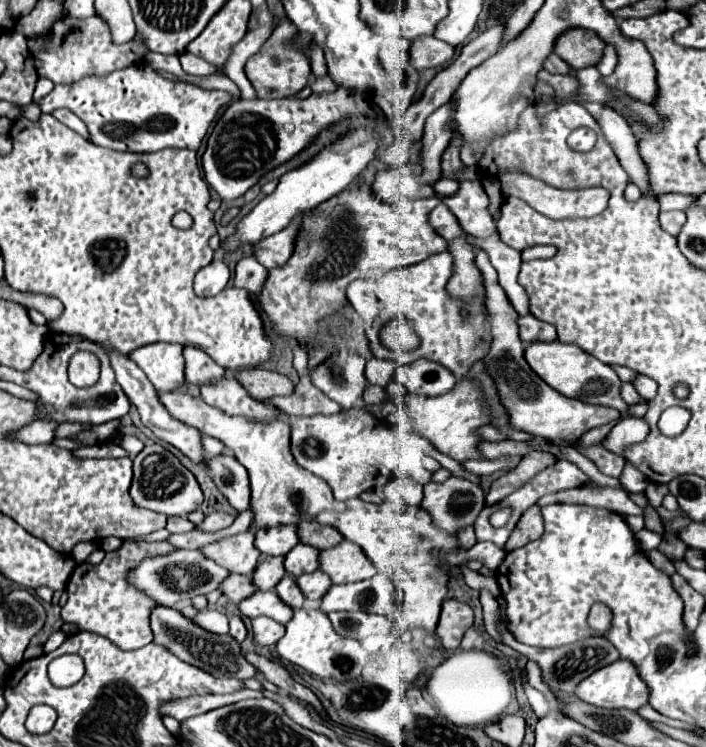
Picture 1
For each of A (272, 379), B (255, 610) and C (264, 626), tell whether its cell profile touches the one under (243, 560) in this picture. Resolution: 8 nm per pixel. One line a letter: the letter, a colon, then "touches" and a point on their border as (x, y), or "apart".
A: apart
B: apart
C: apart

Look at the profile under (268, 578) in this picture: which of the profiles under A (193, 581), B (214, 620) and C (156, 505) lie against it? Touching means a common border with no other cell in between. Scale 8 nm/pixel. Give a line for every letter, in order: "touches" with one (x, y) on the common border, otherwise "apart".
A: apart
B: apart
C: apart

